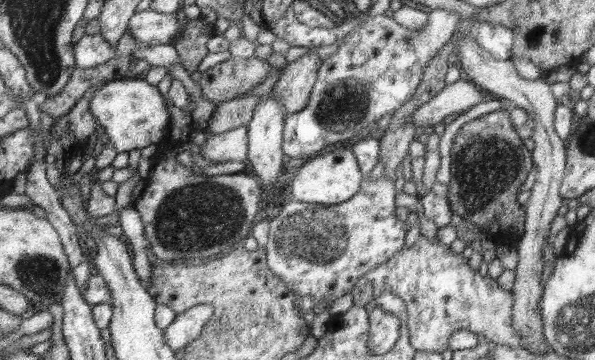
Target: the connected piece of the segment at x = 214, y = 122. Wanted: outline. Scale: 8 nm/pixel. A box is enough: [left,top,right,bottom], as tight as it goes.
[206,96,263,134]

